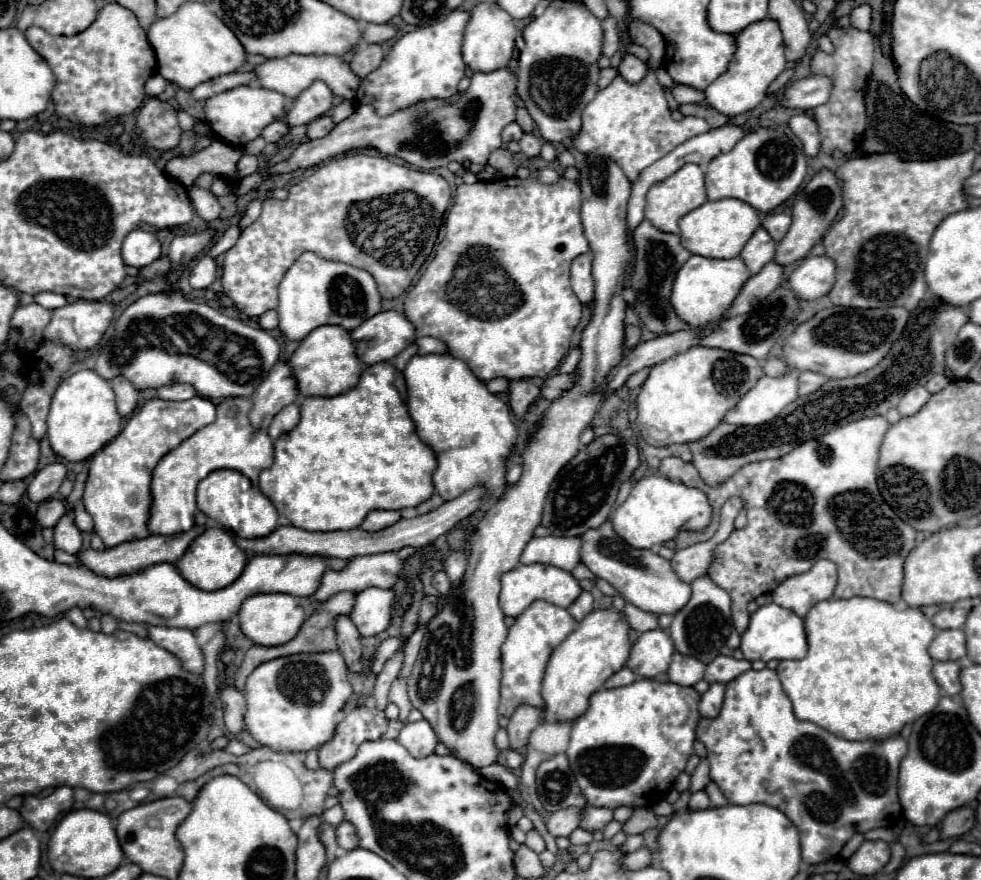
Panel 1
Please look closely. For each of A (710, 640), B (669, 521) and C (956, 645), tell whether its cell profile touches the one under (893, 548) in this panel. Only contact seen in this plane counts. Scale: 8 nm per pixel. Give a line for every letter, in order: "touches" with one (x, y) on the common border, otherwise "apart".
A: touches (730, 602)
B: touches (691, 486)
C: apart

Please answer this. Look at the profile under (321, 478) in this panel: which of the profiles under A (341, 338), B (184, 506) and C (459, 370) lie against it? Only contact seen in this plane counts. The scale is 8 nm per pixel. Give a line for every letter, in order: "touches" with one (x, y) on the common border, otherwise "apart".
A: touches (336, 394)
B: touches (269, 465)
C: touches (418, 434)

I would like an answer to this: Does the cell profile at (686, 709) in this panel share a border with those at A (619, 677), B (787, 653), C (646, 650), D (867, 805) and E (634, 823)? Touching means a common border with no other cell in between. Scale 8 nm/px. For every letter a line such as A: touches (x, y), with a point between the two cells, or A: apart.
A: touches (621, 685)
B: apart
C: touches (647, 678)
D: touches (696, 728)
E: touches (642, 807)

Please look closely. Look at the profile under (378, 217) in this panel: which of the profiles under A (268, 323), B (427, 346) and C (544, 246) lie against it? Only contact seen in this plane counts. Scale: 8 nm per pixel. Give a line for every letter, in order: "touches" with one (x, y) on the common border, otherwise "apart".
A: touches (265, 311)
B: apart
C: touches (422, 268)

